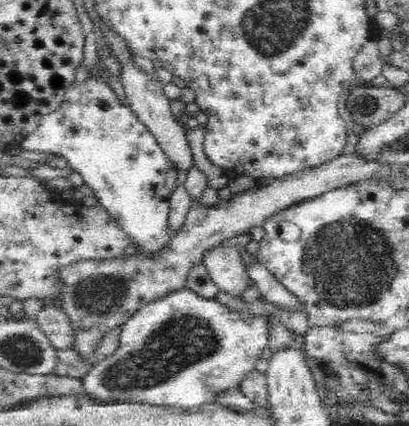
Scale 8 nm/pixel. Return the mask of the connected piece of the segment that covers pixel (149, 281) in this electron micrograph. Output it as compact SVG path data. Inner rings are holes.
M354 153L342 154L324 164L303 168L283 177L276 177L275 179L270 179L267 183L262 182L262 184L258 184L252 189L233 194L231 199L227 199L227 201L220 200L210 206L199 203L194 204L188 211L183 226L174 233L173 239L163 249L164 253L159 258L143 258L143 256L136 254L109 260L82 260L69 265L60 274L62 281L65 283L65 288L59 300L63 301L63 305L60 307L70 316L72 325L77 331L76 337L78 339L75 341L73 349L81 352L87 362L95 363L100 358L96 351L97 345L99 345L99 341L106 333L117 326L127 324L127 321L130 321L131 317L139 309L164 299L175 291L184 289L189 269L195 263L199 263L209 250L220 245L221 241L234 239L237 235L241 235L243 231L251 229L251 227L262 227L267 219L273 217L279 211L283 211L287 207L293 207L293 205L297 205L297 203L301 203L305 199L317 197L322 193L327 193L329 190L337 189L353 182L363 181L365 178L375 175L379 169L381 169L381 165L376 163L376 161L365 161Z

